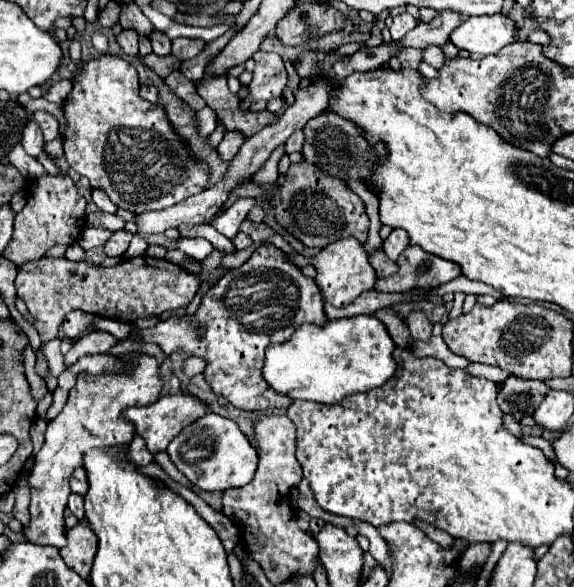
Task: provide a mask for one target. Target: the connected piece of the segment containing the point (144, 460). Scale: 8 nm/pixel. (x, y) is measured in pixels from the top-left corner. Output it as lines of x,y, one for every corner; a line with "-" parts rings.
134,435
134,439
132,439
130,449
128,449
128,455
140,467
144,467
144,465
148,465
148,463
154,461
154,455
146,449
146,441
142,437
138,437
138,435

